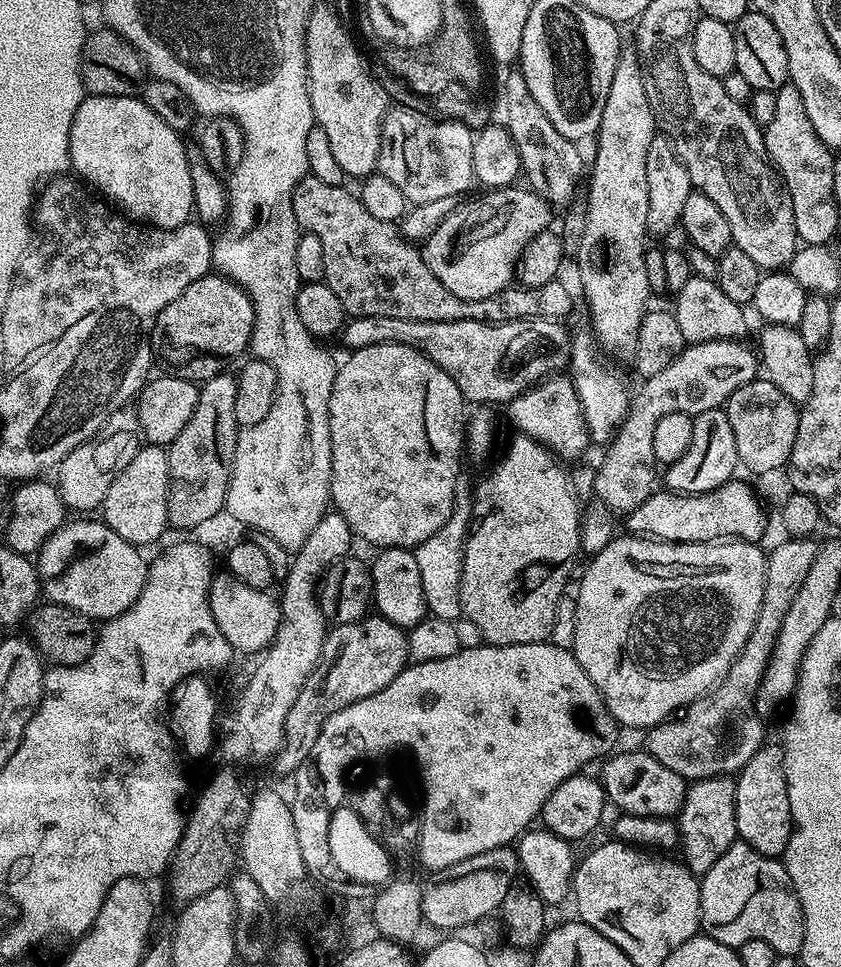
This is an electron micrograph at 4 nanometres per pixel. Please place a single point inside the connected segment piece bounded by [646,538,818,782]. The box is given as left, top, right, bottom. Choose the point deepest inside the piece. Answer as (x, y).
(721, 730)

